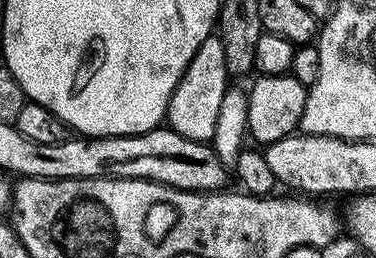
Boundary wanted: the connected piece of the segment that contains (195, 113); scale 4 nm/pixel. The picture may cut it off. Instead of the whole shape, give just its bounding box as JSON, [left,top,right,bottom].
[165,33,231,143]

